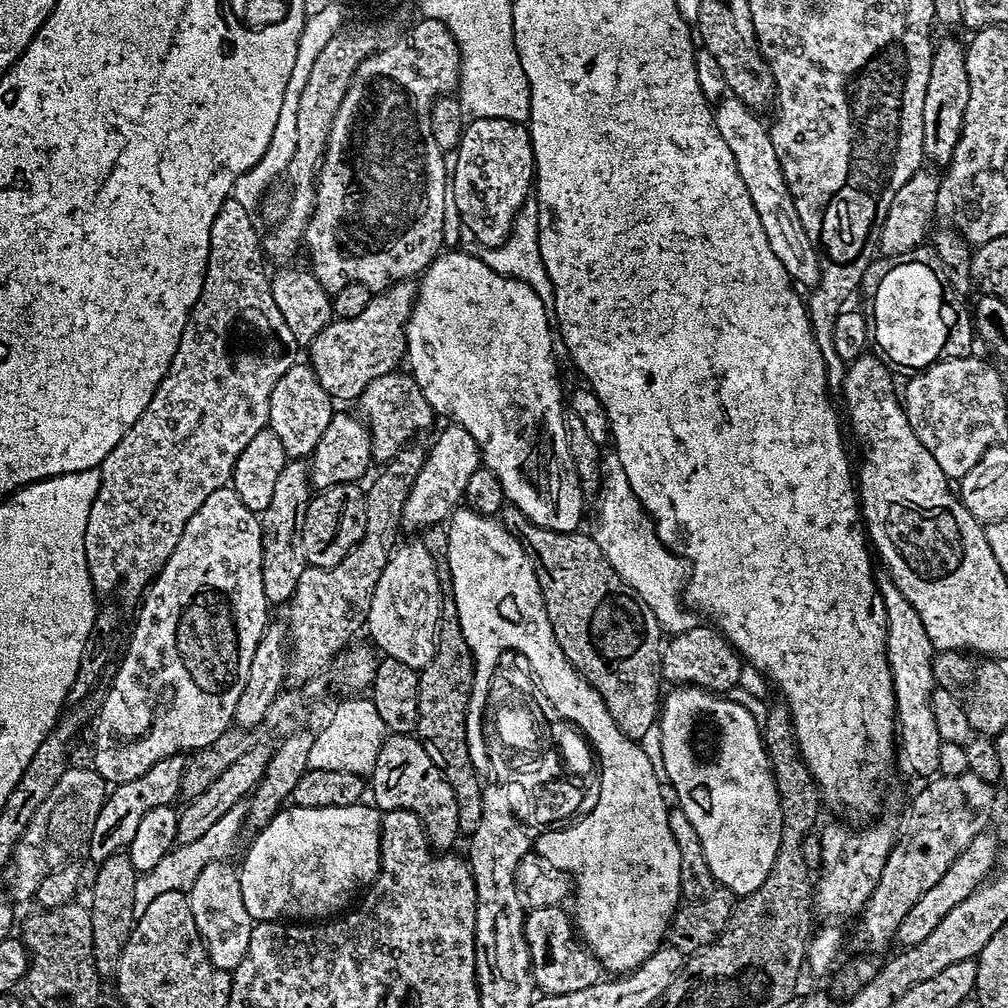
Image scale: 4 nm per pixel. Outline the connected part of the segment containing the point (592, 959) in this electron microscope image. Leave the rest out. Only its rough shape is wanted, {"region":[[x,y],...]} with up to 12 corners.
{"region":[[525,915],[532,983],[543,995],[600,983],[571,915]]}

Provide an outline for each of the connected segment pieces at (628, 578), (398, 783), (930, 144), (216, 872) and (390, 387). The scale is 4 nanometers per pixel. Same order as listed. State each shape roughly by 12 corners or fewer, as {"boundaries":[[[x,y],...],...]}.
{"boundaries":[[[603,457],[599,555],[661,633],[697,627],[685,561]],[[415,735],[380,747],[379,811],[413,812],[433,849],[461,835],[454,791]],[[937,39],[924,159],[954,158],[969,97],[965,45]],[[206,865],[187,893],[212,967],[235,970],[254,931],[240,877]],[[404,370],[361,393],[372,458],[387,462],[430,427],[425,389]]]}

